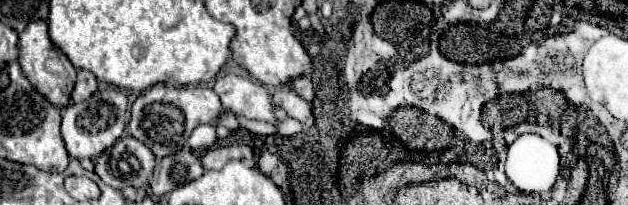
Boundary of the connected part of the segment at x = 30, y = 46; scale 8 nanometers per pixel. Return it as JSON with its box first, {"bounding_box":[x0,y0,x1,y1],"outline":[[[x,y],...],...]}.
{"bounding_box":[17,20,75,108],"outline":[[[39,20],[39,22],[31,22],[21,34],[19,34],[19,58],[17,58],[23,74],[27,76],[27,80],[37,88],[39,94],[43,94],[51,104],[63,108],[69,104],[71,100],[71,92],[75,86],[75,68],[69,62],[69,58],[53,46],[53,42],[49,40],[47,34],[47,22]]]}

